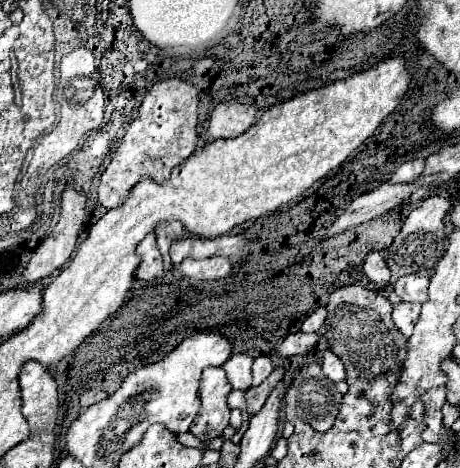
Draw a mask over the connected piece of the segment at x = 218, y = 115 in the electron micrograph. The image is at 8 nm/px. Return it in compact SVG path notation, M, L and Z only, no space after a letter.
M221 102L215 106L215 110L209 116L209 140L215 138L235 138L247 130L247 126L255 124L261 110L255 106L239 104L239 102Z

